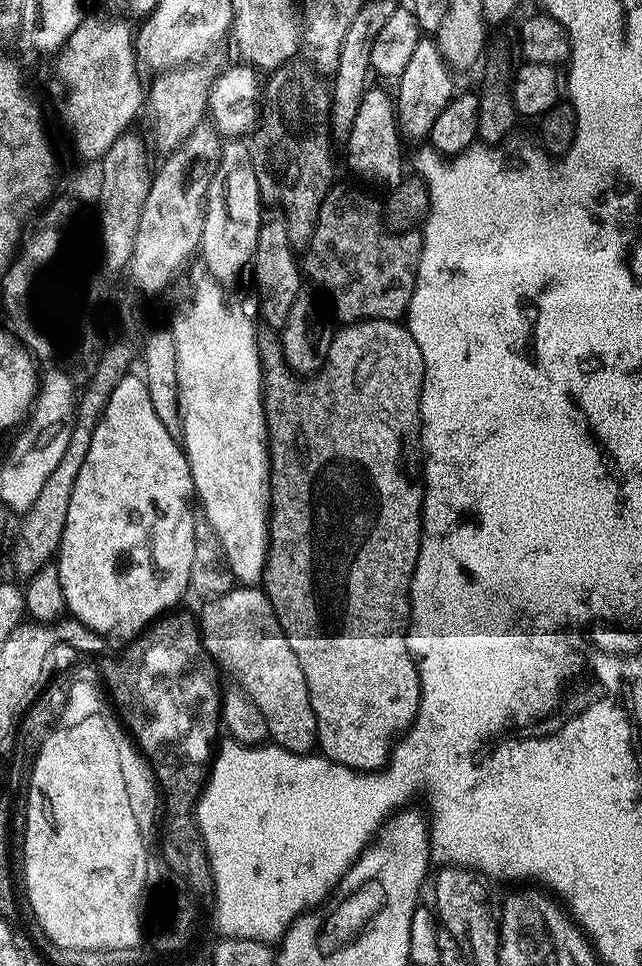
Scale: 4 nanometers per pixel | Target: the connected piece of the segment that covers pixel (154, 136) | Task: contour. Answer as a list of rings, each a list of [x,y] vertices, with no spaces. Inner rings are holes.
[[[185,66],[183,68],[170,68],[161,72],[155,77],[156,81],[147,85],[146,92],[146,116],[148,112],[148,136],[152,144],[161,154],[169,154],[175,151],[184,139],[191,134],[198,125],[205,119],[208,111],[208,86],[210,76],[200,69],[200,66]]]

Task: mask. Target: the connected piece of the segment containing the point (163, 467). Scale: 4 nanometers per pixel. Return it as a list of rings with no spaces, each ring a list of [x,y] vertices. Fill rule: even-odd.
[[[127,374],[114,387],[109,402],[106,403],[97,428],[94,430],[90,443],[90,451],[86,453],[86,462],[82,462],[82,470],[78,470],[78,482],[74,482],[74,494],[70,494],[70,510],[66,510],[66,526],[62,530],[60,547],[54,563],[58,570],[58,578],[62,582],[64,607],[75,619],[92,628],[98,633],[112,636],[128,636],[135,638],[151,625],[153,620],[159,620],[165,612],[171,612],[189,591],[190,566],[194,563],[194,489],[192,487],[192,471],[188,465],[183,447],[177,437],[171,436],[162,426],[158,414],[154,412],[154,402],[150,402],[150,394],[143,379],[139,375]]]

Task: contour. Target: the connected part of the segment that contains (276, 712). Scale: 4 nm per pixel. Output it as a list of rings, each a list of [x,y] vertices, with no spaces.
[[[236,586],[222,598],[207,601],[203,607],[204,613],[199,613],[198,623],[206,650],[217,665],[223,669],[225,667],[236,678],[235,683],[244,689],[254,706],[262,710],[271,743],[277,748],[285,748],[288,752],[311,753],[317,747],[316,719],[306,690],[306,674],[302,674],[298,657],[295,656],[294,650],[290,650],[290,642],[266,593],[256,586]]]

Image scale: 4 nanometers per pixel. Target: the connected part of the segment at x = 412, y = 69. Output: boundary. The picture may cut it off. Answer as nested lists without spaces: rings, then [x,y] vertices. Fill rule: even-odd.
[[[422,38],[414,46],[414,54],[411,55],[410,62],[406,62],[406,70],[402,70],[398,78],[400,93],[394,96],[396,122],[405,137],[427,137],[429,130],[434,126],[434,118],[438,118],[438,114],[442,114],[445,106],[454,99],[451,75],[453,76],[453,73],[435,39]]]

